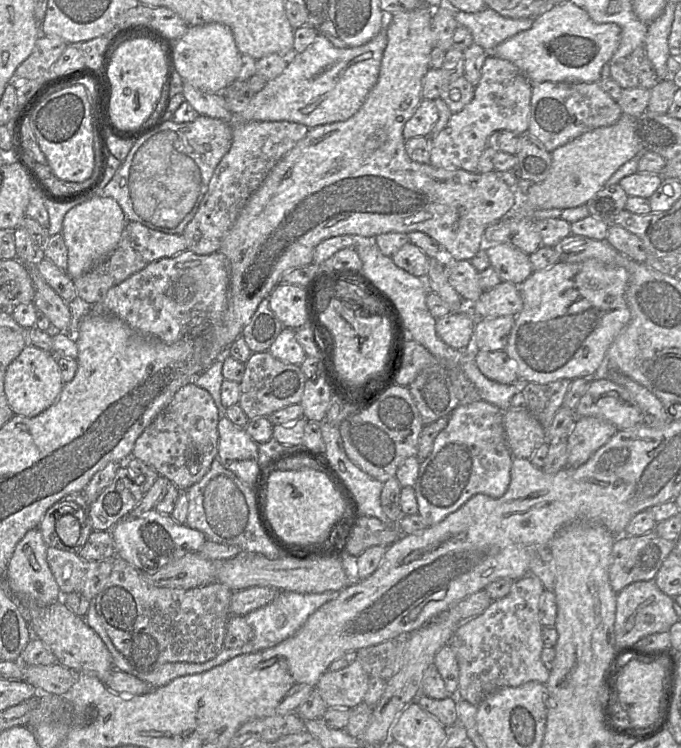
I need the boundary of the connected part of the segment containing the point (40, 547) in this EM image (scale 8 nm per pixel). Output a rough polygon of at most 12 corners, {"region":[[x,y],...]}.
{"region":[[38,527],[16,544],[4,576],[14,597],[40,606],[62,594]]}

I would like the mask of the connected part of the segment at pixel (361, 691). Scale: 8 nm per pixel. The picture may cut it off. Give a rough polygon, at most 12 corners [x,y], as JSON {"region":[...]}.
{"region":[[356,659],[325,671],[316,689],[328,708],[364,701],[370,676]]}

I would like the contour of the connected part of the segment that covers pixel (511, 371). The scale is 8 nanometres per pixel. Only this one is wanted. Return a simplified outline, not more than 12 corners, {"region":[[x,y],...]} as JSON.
{"region":[[477,350],[483,375],[501,384],[519,381],[505,350]]}

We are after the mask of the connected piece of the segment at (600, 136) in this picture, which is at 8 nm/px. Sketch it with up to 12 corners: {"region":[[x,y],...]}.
{"region":[[622,114],[551,152],[507,215],[585,205],[642,148]]}

